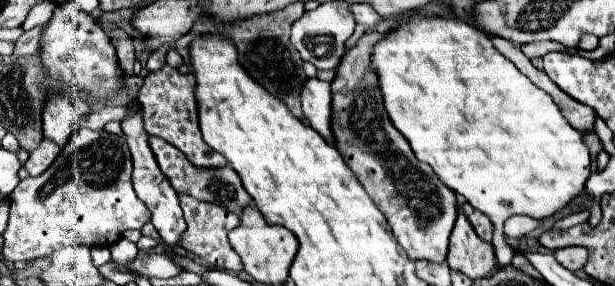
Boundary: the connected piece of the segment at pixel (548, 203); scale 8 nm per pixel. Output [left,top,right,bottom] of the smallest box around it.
[372,16,592,268]

